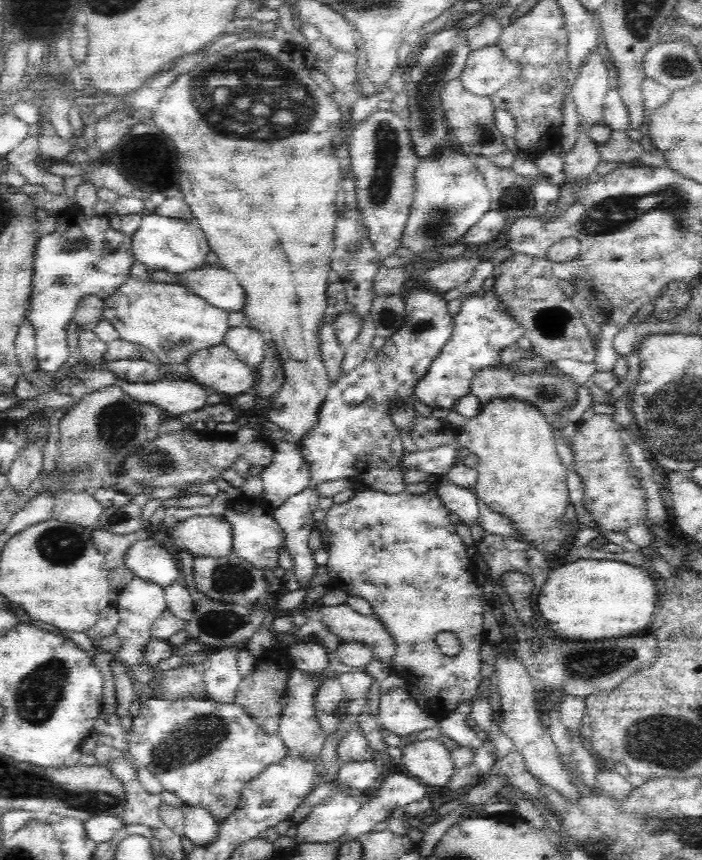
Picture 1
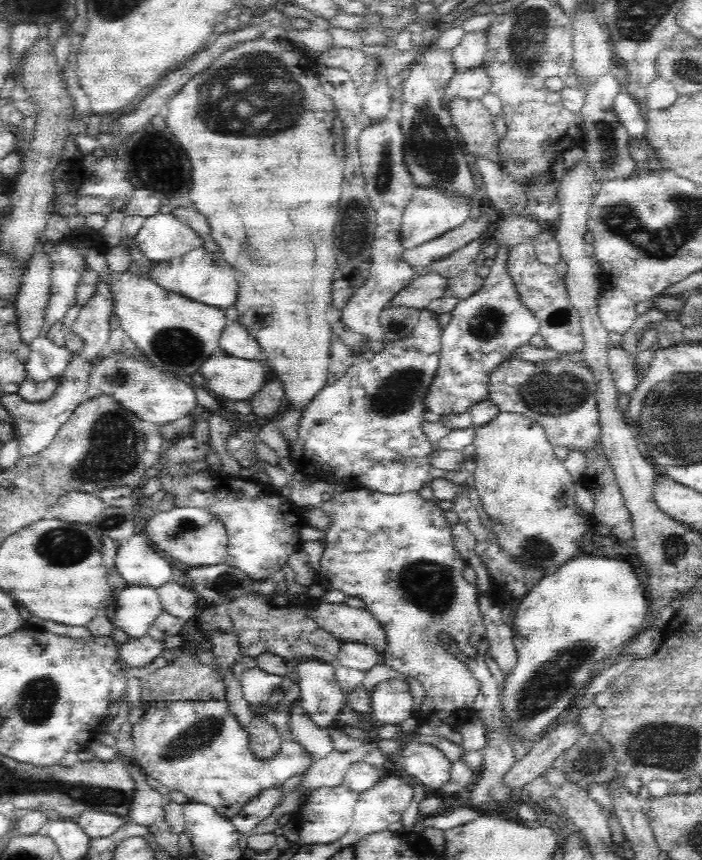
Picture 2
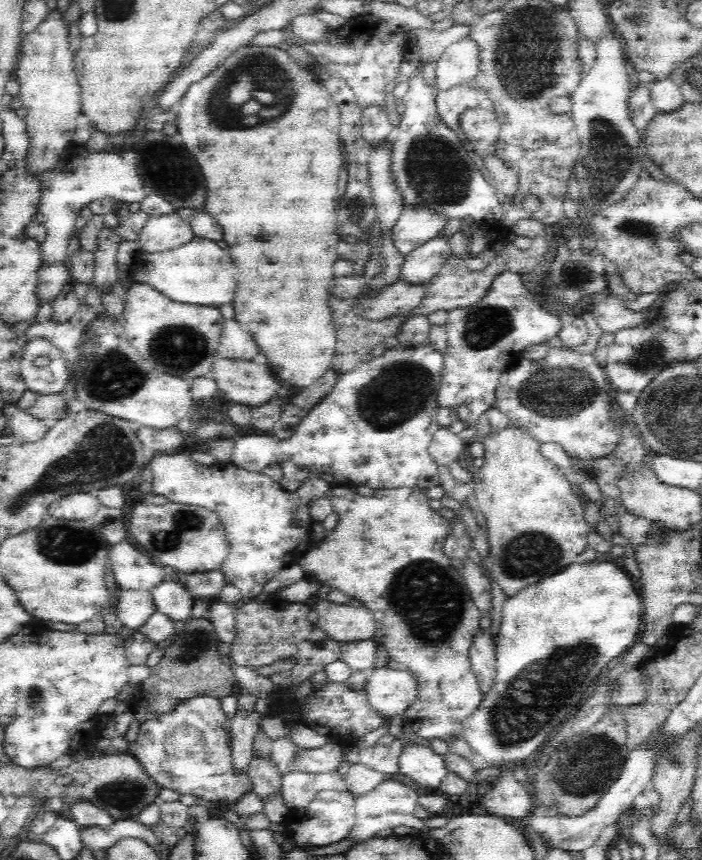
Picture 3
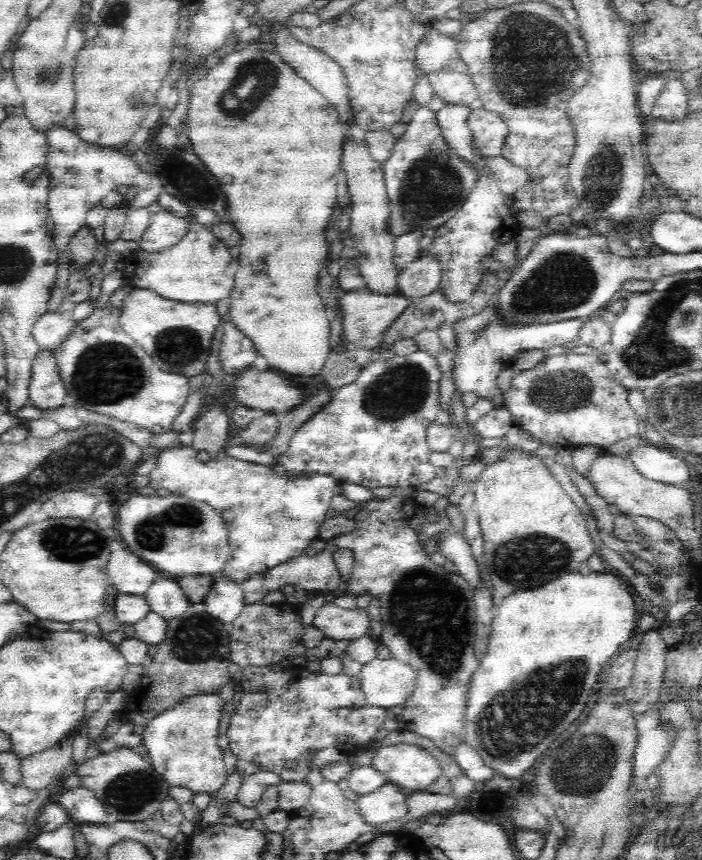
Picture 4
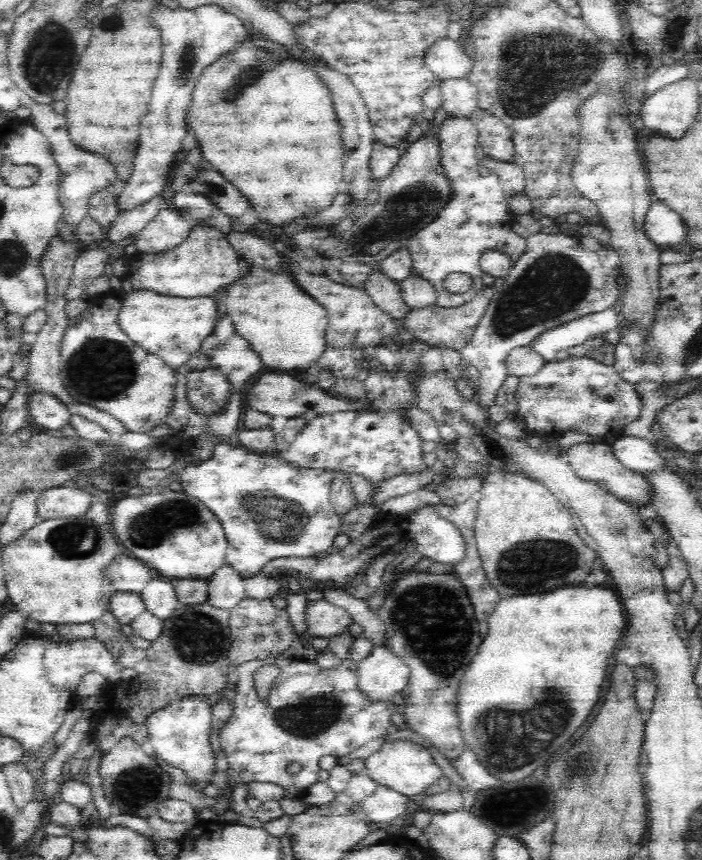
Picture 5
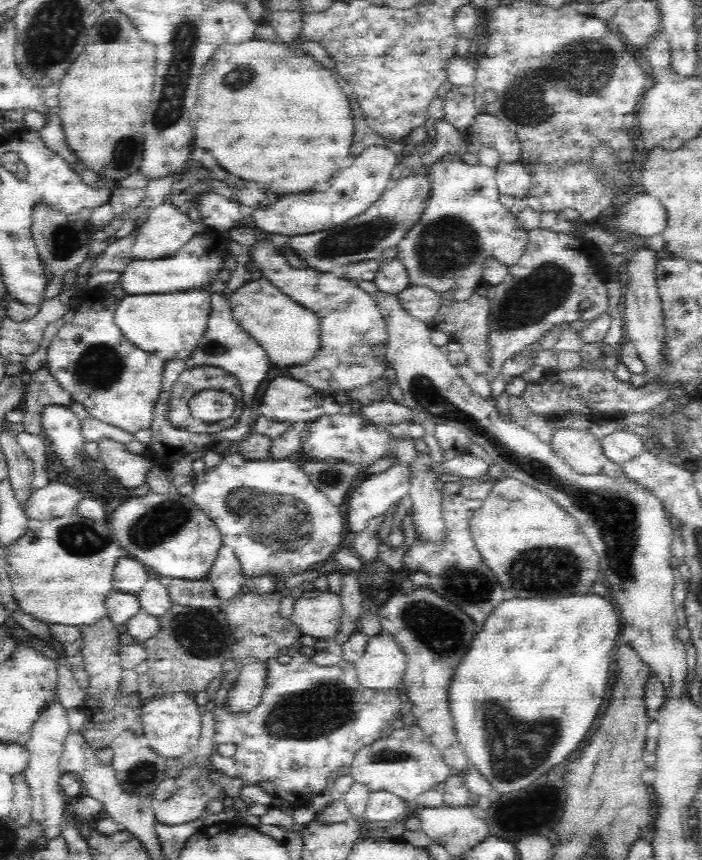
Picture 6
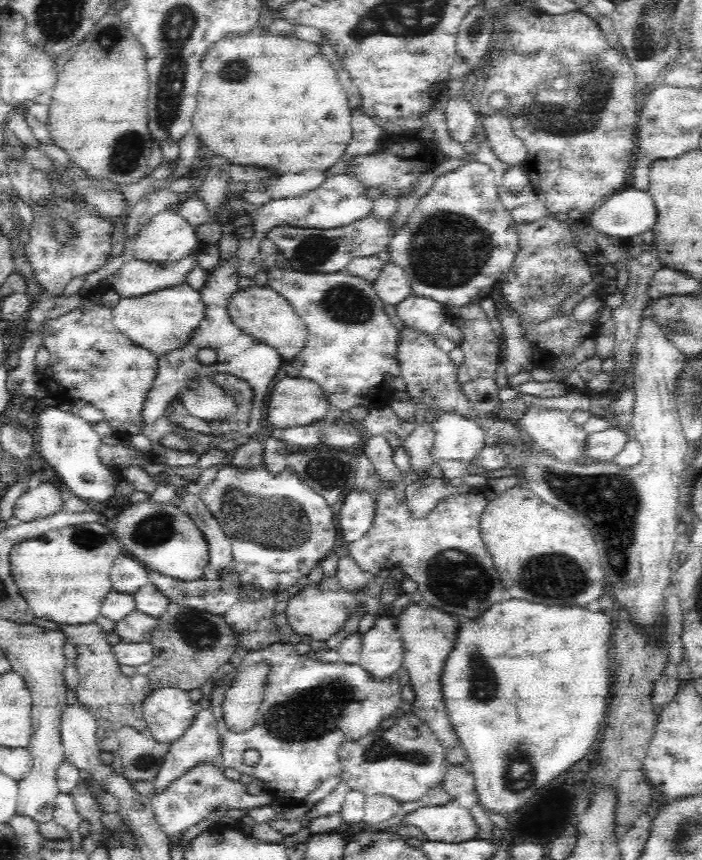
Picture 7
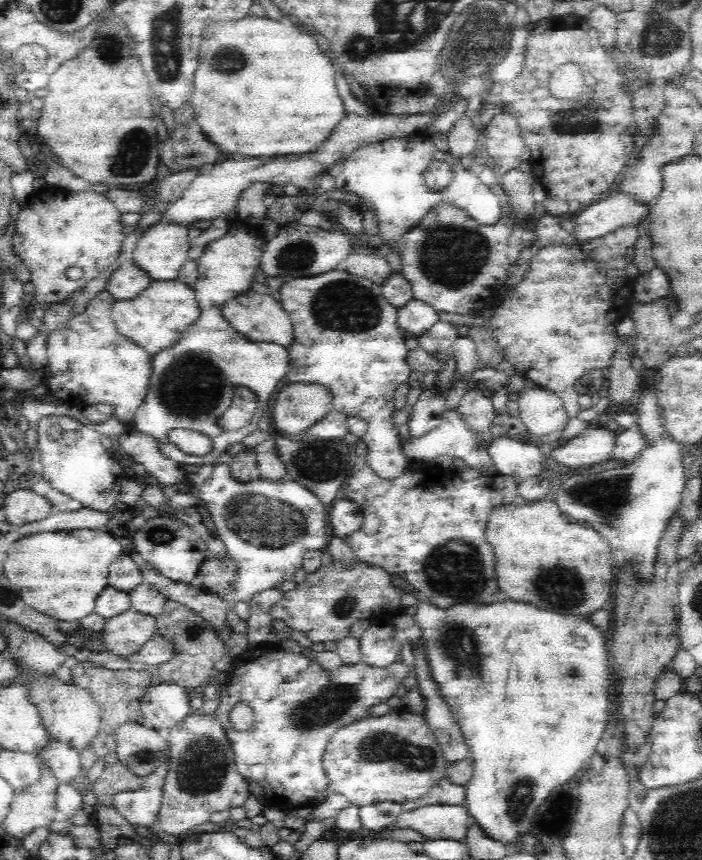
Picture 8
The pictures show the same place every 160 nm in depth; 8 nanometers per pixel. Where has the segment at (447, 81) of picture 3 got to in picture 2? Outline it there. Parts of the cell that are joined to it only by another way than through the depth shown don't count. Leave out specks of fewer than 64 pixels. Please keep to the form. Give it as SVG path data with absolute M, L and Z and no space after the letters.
M485 31L465 33L460 44L451 50L455 74L482 67L486 47Z

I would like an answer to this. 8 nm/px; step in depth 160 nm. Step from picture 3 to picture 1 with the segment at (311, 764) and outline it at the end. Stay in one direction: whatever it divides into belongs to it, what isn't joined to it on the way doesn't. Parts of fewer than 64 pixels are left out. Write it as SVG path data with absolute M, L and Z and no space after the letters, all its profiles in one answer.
M156 697L141 699L140 709L133 718L129 747L136 766L146 767L162 783L165 791L172 792L187 806L208 810L220 824L239 808L241 795L247 785L258 779L273 765L286 761L291 750L280 736L268 736L243 712L239 704L223 704L210 699L166 700Z

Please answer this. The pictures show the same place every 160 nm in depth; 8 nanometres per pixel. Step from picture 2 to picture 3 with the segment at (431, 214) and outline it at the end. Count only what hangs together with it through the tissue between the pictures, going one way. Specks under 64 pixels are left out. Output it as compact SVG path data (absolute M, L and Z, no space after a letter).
M406 208L391 228L392 244L402 257L409 256L416 248L426 244L446 225L448 218L423 208Z

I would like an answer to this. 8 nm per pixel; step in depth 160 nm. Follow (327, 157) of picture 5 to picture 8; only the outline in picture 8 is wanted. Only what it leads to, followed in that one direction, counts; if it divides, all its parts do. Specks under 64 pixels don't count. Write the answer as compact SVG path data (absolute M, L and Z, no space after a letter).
M252 14L244 15L232 20L216 21L211 25L206 25L202 32L202 40L200 41L200 52L198 52L198 70L196 70L196 78L194 78L194 98L192 98L192 108L196 112L196 122L199 128L212 139L223 156L231 154L246 154L246 156L288 156L288 154L299 155L313 151L320 142L324 142L330 132L334 130L334 126L343 118L344 103L336 92L334 84L334 68L332 64L328 64L328 56L319 49L316 41L312 36L300 31L292 22L276 22L269 17L252 16Z

